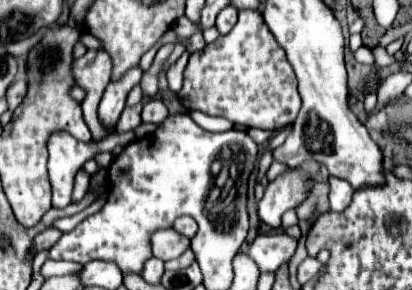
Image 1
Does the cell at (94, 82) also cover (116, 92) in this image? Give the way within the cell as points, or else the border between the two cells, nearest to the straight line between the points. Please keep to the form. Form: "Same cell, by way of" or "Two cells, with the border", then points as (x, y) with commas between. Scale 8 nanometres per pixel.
Two cells, with the border (109, 133), (106, 132), (106, 127), (99, 119), (98, 106), (107, 85), (112, 80)

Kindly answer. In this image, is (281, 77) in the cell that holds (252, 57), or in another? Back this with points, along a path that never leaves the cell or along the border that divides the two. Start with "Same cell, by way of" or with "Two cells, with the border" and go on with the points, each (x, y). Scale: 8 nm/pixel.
Same cell, by way of (259, 72)

